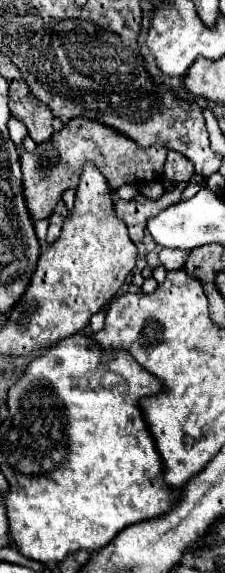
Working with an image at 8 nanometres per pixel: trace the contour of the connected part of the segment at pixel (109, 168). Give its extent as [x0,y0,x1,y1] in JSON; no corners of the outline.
[20,118,166,220]

